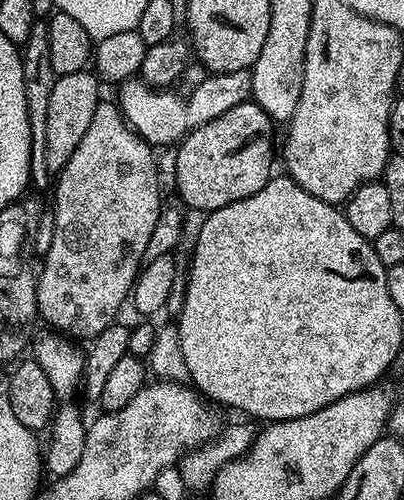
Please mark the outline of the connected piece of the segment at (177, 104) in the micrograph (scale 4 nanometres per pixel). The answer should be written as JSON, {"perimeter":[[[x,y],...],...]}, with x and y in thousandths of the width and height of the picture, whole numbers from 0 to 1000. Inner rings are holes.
{"perimeter":[[[574,142],[550,150],[527,146],[507,156],[517,158],[502,160],[455,198],[453,192],[436,190],[436,180],[371,174],[356,158],[332,154],[297,168],[292,182],[300,184],[285,192],[285,204],[329,264],[371,294],[396,298],[416,286],[438,290],[483,256],[512,250],[512,242],[532,242],[532,234],[552,234],[562,218],[582,218],[582,210],[609,204],[624,192],[626,154],[616,142]]]}

